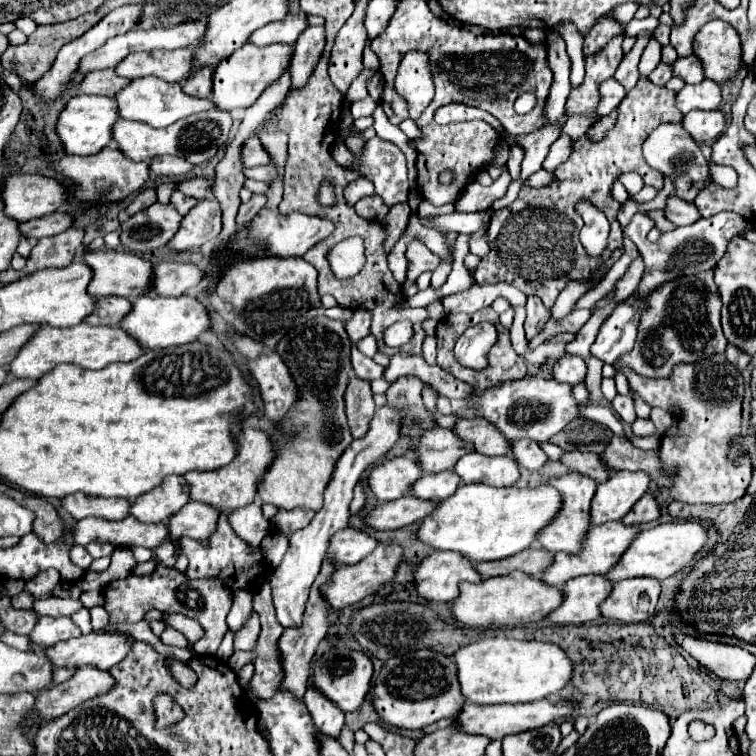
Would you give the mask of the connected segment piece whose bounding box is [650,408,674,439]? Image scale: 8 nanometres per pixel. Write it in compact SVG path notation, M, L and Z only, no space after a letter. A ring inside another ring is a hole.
M652 408L650 420L654 422L654 426L656 426L656 430L658 430L660 439L666 434L666 430L672 426L672 422L674 422L672 414L666 412L666 410L662 410L662 408Z

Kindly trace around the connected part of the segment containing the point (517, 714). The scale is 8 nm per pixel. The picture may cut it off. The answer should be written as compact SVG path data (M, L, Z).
M536 700L528 704L500 704L500 706L476 706L472 702L464 702L462 710L454 718L454 726L458 722L458 730L466 734L480 734L488 736L490 740L500 740L508 734L518 734L524 730L532 730L536 726L546 726L548 722L560 722L572 716L572 706L568 702L552 706L548 700Z

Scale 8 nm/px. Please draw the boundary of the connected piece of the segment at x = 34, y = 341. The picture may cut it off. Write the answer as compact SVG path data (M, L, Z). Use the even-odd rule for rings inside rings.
M76 324L72 328L54 328L54 326L40 326L32 338L20 348L18 356L10 362L8 372L14 378L40 378L48 370L52 370L56 364L74 364L86 370L100 370L112 362L132 362L132 358L138 358L144 354L128 334L124 334L120 328L108 328L108 326L84 326Z

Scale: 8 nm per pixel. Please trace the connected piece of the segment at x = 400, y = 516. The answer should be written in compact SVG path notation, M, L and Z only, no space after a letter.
M402 496L400 500L384 502L366 514L364 524L374 530L396 530L408 526L412 522L420 522L428 510L432 510L432 502L418 500L414 496Z

